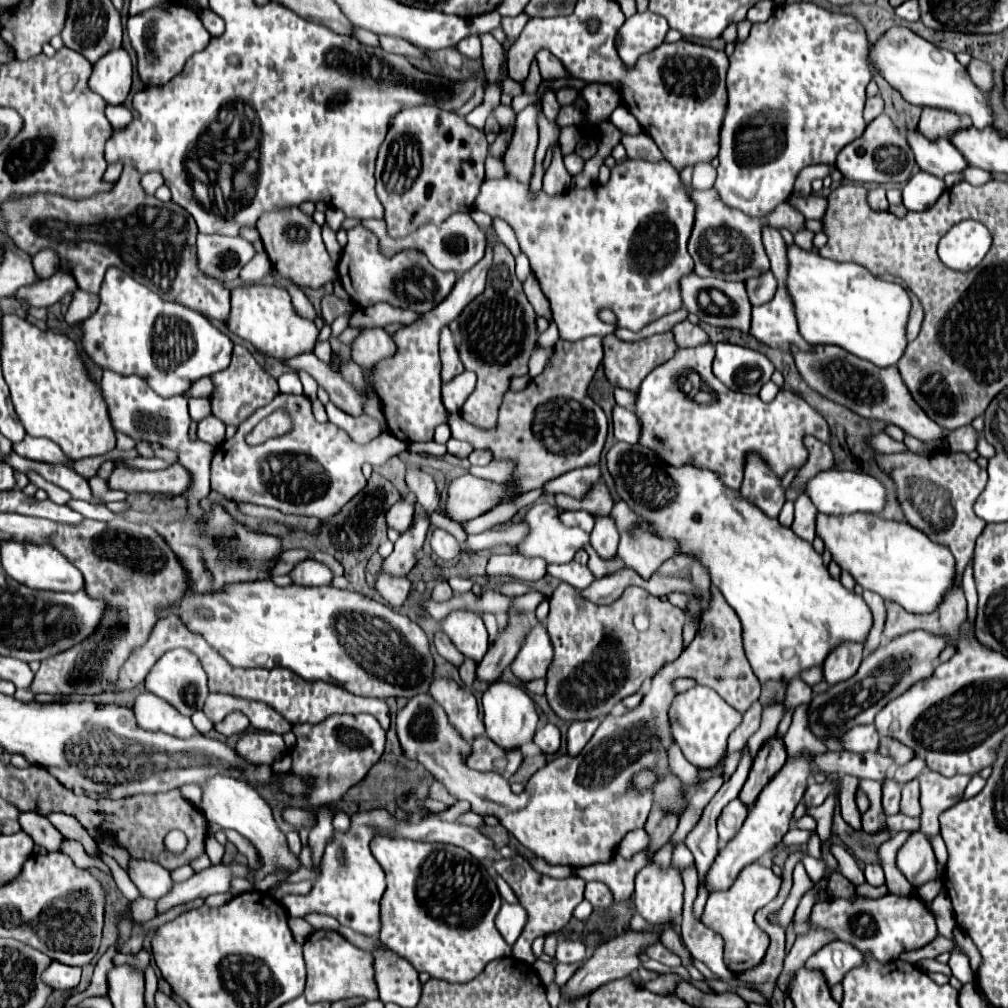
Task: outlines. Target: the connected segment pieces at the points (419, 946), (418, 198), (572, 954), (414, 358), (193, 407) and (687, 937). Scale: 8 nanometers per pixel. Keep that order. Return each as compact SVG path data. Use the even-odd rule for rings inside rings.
M387 836L373 838L371 852L387 874L387 890L381 898L379 940L397 954L403 954L417 972L429 972L433 978L447 982L469 982L491 960L511 954L511 946L503 940L495 926L495 918L501 908L501 896L495 880L489 876L485 866L479 864L479 860L469 856L469 852L449 844L413 842Z
M421 104L395 114L377 156L377 196L385 208L389 236L407 236L425 220L445 220L453 212L471 210L485 180L489 142L463 116Z
M563 934L559 936L559 946L557 946L557 962L563 964L575 964L575 962L583 962L585 960L585 946L581 942L571 942L567 940Z
M487 242L485 256L475 264L465 276L459 276L451 294L431 312L423 314L421 320L395 332L393 340L397 344L397 354L385 358L371 368L371 382L383 402L383 412L389 424L391 434L407 444L413 442L431 442L435 426L447 422L447 410L441 404L441 362L439 362L439 330L455 320L461 310L485 290L487 272L493 264L493 242Z
M207 398L189 400L189 414L191 414L193 422L201 422L205 416L209 416L209 414L211 414L211 408L209 408L209 400L207 400Z
M685 872L683 876L685 886L685 904L683 904L683 922L681 922L681 938L685 948L691 952L695 960L701 960L719 980L729 982L733 974L723 962L723 938L707 928L695 914L693 914L693 902L697 898L697 872Z

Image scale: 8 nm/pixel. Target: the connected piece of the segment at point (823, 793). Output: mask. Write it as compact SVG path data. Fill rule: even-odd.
M809 782L807 790L805 790L805 796L803 796L805 808L809 810L809 808L813 808L813 806L823 804L823 800L825 800L831 792L837 792L837 784L833 784L833 782L825 782L825 784L813 784L813 782Z

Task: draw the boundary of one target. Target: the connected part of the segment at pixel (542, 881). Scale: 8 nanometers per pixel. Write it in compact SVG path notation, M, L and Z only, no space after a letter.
M513 856L513 858L501 858L501 860L495 860L495 862L489 862L489 860L481 860L487 868L495 868L497 874L511 886L511 890L515 892L515 896L519 898L519 904L527 910L529 914L529 922L525 925L523 932L521 932L517 942L513 944L512 956L533 964L536 961L533 955L531 945L533 941L539 936L547 936L547 934L555 934L555 932L561 932L561 928L569 922L575 906L579 902L583 902L583 890L585 890L585 880L581 880L579 876L569 876L569 878L563 878L563 880L557 880L557 878L551 878L551 876L545 876L545 874L539 874L533 870L533 866L521 858L521 856Z

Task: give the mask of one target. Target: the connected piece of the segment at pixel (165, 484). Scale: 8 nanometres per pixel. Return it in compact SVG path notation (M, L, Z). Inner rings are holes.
M173 464L167 470L155 472L131 472L127 466L115 466L115 484L109 484L111 490L123 492L153 492L153 494L171 494L179 496L189 490L193 484L191 472L181 468L181 464Z

